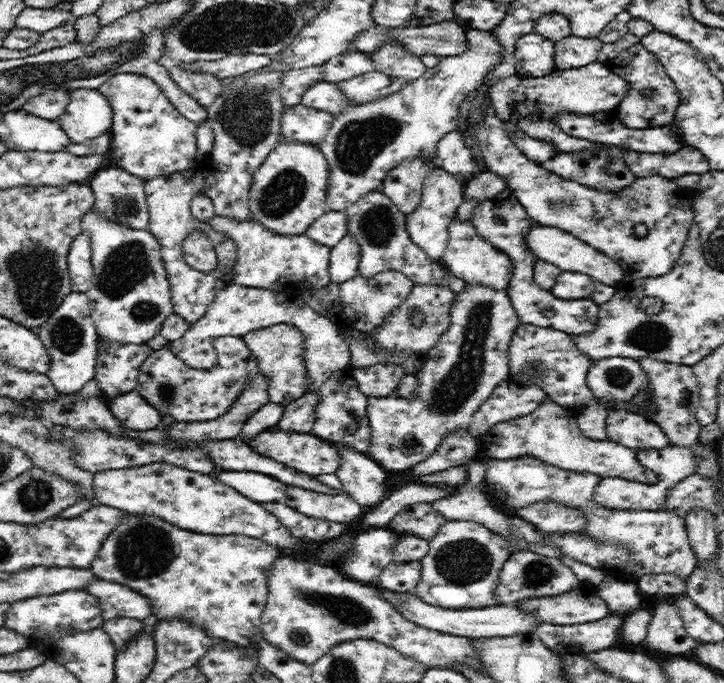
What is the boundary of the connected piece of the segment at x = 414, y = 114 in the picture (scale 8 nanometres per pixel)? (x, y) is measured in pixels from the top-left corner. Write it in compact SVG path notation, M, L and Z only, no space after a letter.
M469 29L467 33L470 48L462 56L443 57L437 67L427 68L398 94L392 94L375 103L370 102L368 105L356 105L350 113L334 118L329 133L317 144L328 165L325 194L328 211L347 209L365 194L382 188L386 176L400 165L400 162L414 162L418 158L432 160L437 157L438 142L449 133L457 131L466 96L480 84L489 68L499 59L499 46L489 36L489 31Z

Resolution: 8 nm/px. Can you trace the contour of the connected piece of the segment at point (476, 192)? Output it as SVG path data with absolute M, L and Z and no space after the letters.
M490 170L471 177L470 184L466 188L466 200L457 208L458 215L462 218L471 218L471 206L475 198L493 197L498 193L509 191L510 181L506 175L498 174Z

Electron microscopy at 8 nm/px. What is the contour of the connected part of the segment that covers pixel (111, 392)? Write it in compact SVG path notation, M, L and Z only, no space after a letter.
M98 335L96 373L93 379L110 400L120 393L135 389L140 366L154 353L148 344L117 342Z

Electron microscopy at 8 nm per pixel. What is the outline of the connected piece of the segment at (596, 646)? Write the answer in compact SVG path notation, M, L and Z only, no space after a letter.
M609 615L602 620L577 625L539 623L532 631L554 653L600 652L618 644L622 617Z

